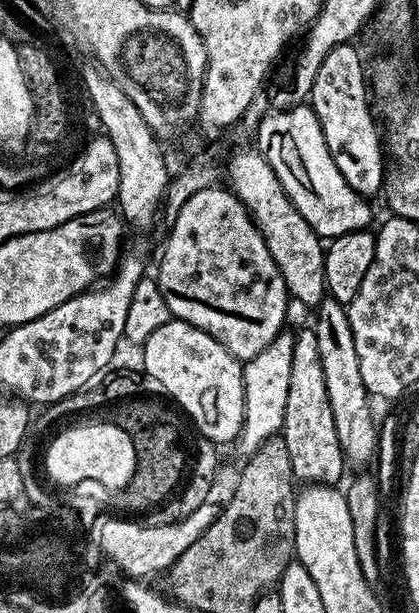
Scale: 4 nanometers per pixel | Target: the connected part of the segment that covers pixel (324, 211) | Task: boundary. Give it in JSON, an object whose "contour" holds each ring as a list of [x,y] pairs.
{"contour":[[[299,105],[282,110],[271,110],[259,121],[256,134],[258,134],[257,150],[261,151],[268,165],[272,165],[284,193],[288,193],[292,205],[300,209],[300,217],[304,217],[304,221],[312,225],[312,229],[319,237],[329,241],[344,233],[361,231],[371,226],[370,207],[366,204],[369,202],[355,193],[352,185],[344,181],[340,169],[336,169],[336,161],[332,161],[332,153],[328,153],[328,141],[324,141],[324,129],[320,129],[320,121],[310,106]]]}

